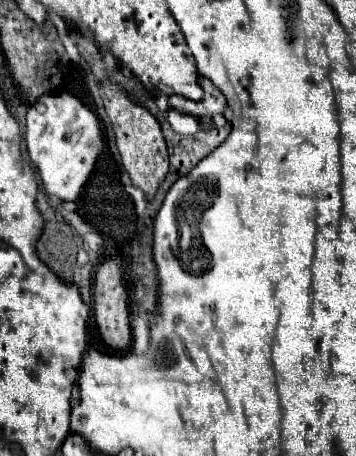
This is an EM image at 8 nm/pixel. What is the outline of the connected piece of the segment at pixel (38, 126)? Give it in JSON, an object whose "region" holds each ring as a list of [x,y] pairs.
{"region":[[[62,90],[58,94],[42,94],[36,104],[28,108],[26,146],[30,160],[38,168],[44,190],[60,200],[78,200],[104,142],[98,118],[74,94]]]}

